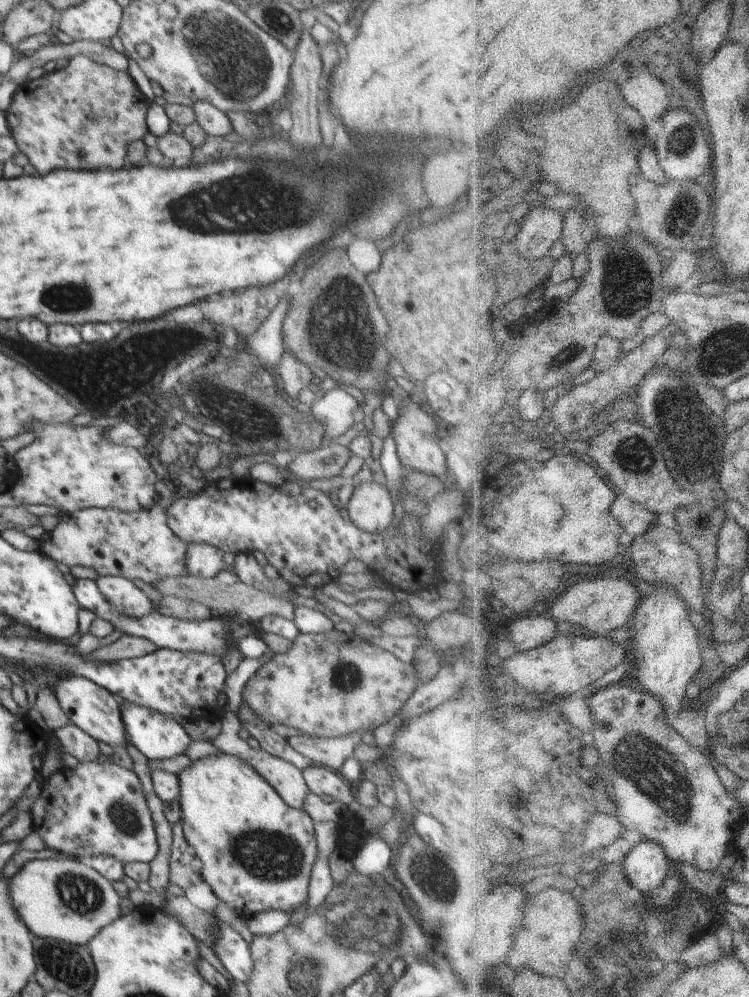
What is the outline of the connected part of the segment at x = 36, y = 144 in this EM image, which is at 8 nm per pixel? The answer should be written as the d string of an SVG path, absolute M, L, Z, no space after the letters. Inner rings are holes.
M74 55L66 67L20 84L4 112L10 124L11 136L16 140L20 152L28 157L29 163L40 174L46 174L54 168L122 168L128 156L124 152L122 136L128 136L126 142L130 142L142 140L149 132L146 126L149 105L150 100L140 91L128 72L98 64L86 56ZM90 94L100 94L100 100L96 102L96 98L90 98Z

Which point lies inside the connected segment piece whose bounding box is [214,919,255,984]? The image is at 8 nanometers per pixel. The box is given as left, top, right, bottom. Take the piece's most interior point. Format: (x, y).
(234, 952)

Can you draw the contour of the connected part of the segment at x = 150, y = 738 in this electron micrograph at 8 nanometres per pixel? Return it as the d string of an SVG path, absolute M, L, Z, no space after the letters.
M125 701L121 708L121 718L125 725L129 742L148 759L173 758L182 755L190 744L190 736L171 715L154 711L146 706Z

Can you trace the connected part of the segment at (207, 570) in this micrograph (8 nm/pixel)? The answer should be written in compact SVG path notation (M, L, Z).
M191 543L185 555L188 575L200 579L216 577L224 568L224 553L210 544Z

